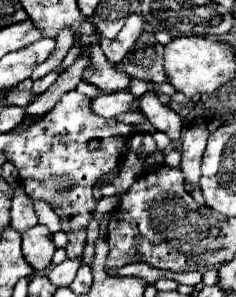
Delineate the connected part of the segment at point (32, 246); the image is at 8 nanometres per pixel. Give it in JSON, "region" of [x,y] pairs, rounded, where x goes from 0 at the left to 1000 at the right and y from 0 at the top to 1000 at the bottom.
{"region":[[[148,758],[97,785],[97,865],[148,912],[182,912],[216,886],[233,838],[225,791],[191,758]]]}

